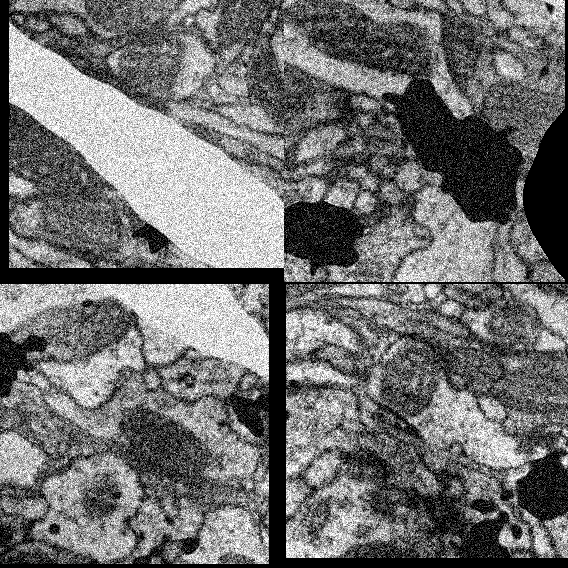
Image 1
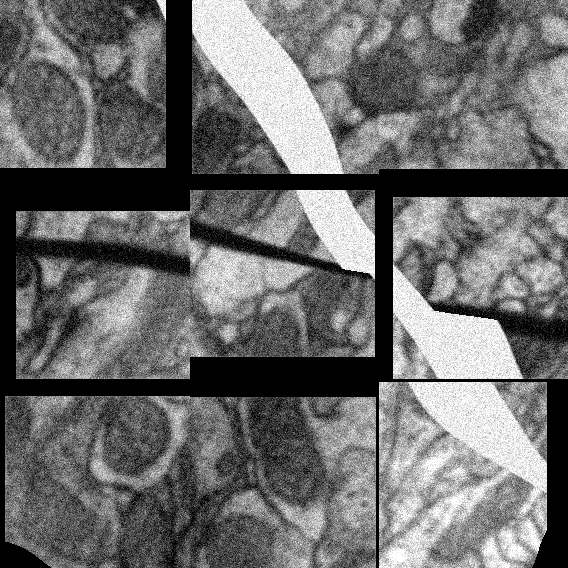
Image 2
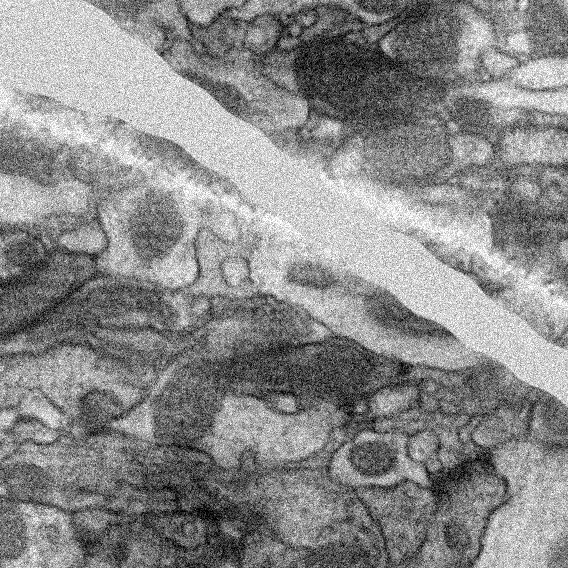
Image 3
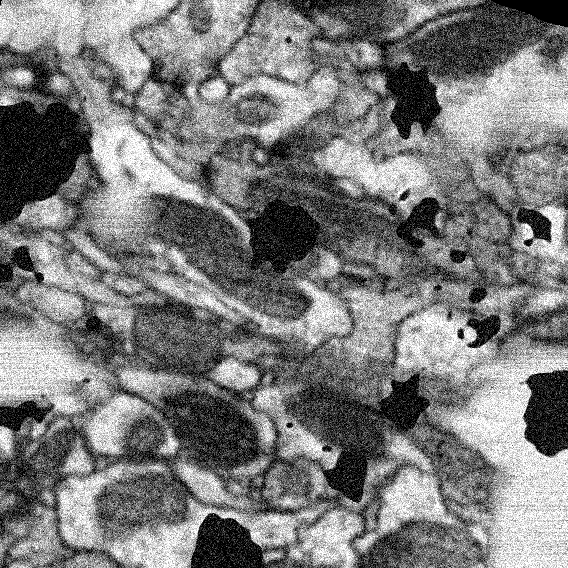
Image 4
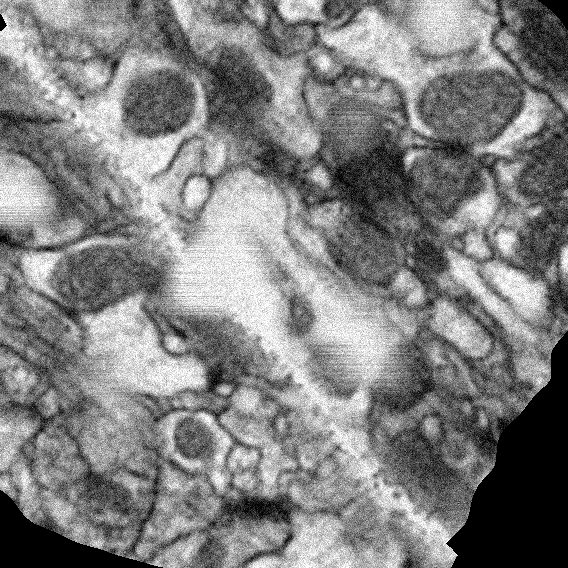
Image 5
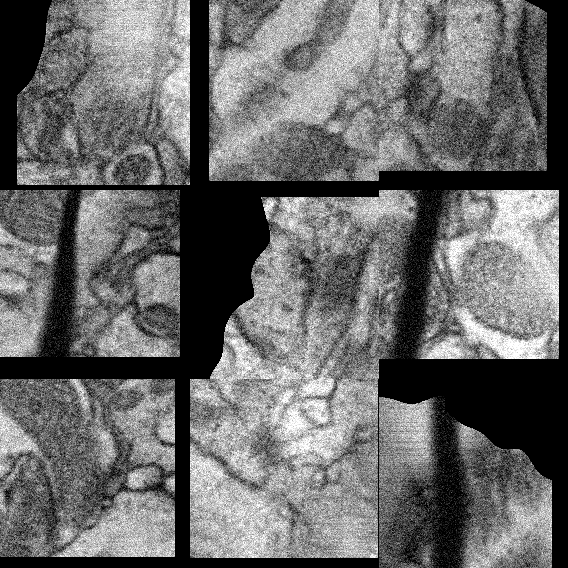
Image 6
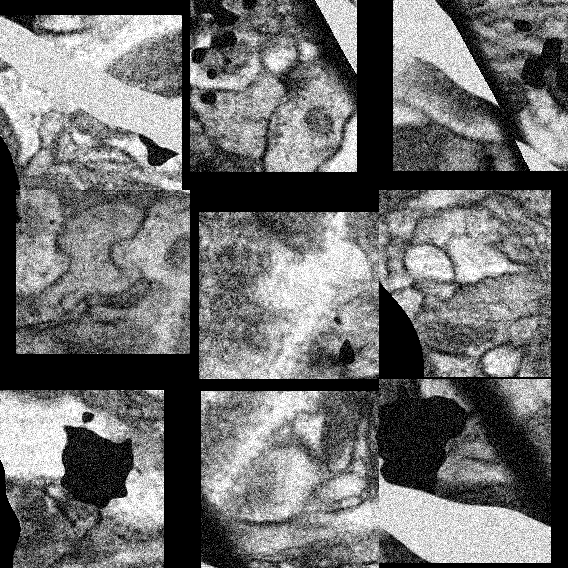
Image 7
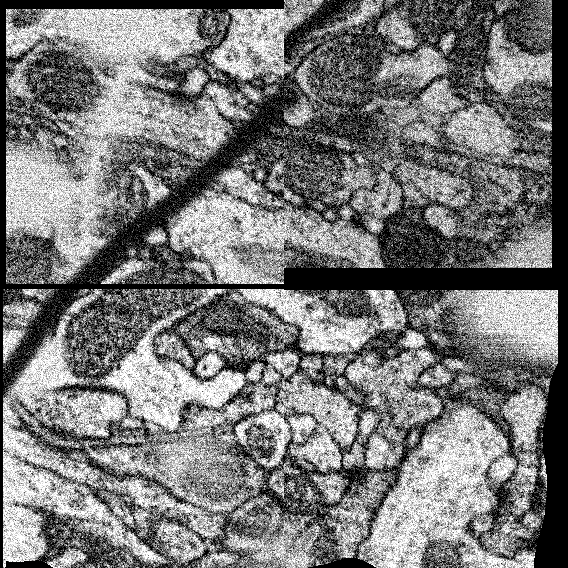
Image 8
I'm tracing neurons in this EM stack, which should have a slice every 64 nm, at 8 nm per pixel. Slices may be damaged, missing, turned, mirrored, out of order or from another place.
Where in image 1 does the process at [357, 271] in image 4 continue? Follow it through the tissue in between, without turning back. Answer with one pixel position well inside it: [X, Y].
[450, 309]

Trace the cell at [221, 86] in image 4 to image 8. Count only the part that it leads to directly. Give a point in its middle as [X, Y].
[303, 426]

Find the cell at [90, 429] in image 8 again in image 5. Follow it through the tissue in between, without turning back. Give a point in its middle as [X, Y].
[55, 321]

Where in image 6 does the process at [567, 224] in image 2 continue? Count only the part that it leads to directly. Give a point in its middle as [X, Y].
[278, 476]

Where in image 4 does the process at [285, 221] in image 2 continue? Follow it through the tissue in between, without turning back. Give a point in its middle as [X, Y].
[209, 242]

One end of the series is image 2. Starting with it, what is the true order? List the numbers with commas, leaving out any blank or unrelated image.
2, 8, 6, 5, 3, 1, 7, 4

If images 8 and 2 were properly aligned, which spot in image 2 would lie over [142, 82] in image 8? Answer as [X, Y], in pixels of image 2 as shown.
[46, 359]

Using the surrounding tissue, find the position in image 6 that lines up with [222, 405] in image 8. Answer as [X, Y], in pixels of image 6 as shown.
[176, 137]

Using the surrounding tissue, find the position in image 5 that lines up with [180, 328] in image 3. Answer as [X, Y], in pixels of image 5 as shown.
[132, 215]

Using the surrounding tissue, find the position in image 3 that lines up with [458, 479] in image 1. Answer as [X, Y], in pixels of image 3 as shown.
[255, 482]

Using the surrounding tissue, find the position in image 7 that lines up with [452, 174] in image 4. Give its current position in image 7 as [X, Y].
[231, 302]

